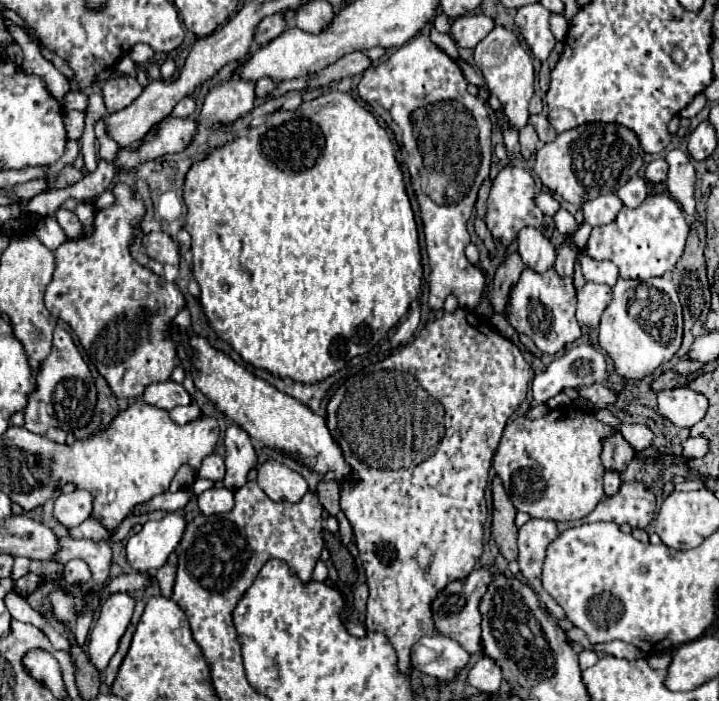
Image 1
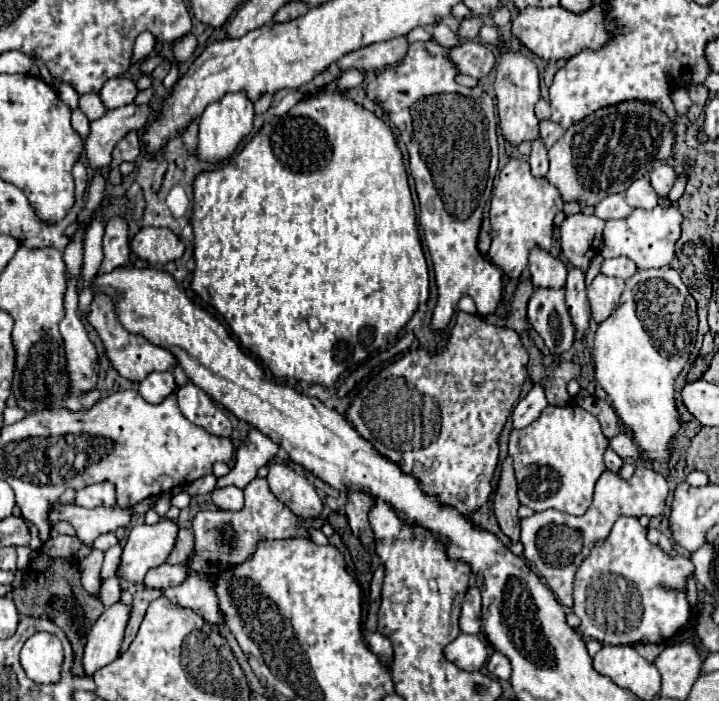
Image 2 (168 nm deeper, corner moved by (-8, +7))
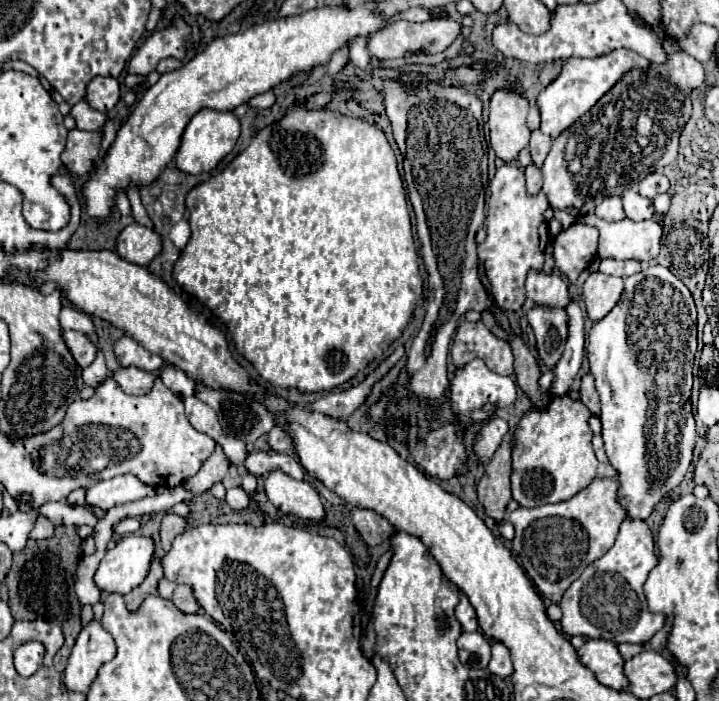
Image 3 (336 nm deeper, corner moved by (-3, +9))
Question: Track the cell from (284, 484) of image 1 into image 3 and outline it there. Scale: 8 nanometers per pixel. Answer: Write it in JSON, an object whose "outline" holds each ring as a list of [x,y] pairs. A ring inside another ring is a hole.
{"outline":[[[272,470],[266,476],[266,496],[268,500],[282,510],[284,514],[292,514],[296,518],[306,518],[320,522],[324,518],[324,506],[316,488],[310,482],[298,482],[280,470]]]}

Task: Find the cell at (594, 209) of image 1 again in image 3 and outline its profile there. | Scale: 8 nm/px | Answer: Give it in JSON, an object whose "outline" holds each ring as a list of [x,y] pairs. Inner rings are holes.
{"outline":[[[618,196],[612,198],[604,198],[604,202],[600,206],[596,206],[596,216],[608,222],[614,220],[622,220],[624,218],[624,210],[622,210],[622,202]]]}

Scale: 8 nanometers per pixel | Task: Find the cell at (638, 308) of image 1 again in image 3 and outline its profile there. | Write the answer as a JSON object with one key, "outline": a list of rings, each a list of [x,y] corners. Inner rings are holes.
{"outline":[[[660,264],[648,266],[626,278],[626,288],[618,304],[592,326],[586,340],[586,352],[600,394],[600,422],[606,456],[618,472],[618,502],[626,510],[626,520],[646,520],[654,506],[684,480],[696,444],[696,424],[690,402],[692,366],[696,356],[696,306],[690,290]],[[654,388],[658,388],[658,400],[650,400]]]}

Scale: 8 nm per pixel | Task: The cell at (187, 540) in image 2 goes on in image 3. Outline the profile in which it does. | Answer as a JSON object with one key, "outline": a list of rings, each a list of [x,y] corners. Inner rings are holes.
{"outline":[[[174,512],[164,514],[162,524],[160,524],[160,540],[162,540],[162,548],[168,552],[172,540],[174,540],[178,534],[182,534],[184,530],[186,530],[186,520],[184,520],[184,518],[180,518],[180,516],[174,514]]]}

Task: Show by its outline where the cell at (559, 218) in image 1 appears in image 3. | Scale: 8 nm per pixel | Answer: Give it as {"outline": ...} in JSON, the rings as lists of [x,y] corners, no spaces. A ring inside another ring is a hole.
{"outline":[[[574,222],[570,228],[562,230],[554,240],[554,260],[556,268],[576,282],[582,270],[590,266],[598,248],[598,230],[588,224]]]}

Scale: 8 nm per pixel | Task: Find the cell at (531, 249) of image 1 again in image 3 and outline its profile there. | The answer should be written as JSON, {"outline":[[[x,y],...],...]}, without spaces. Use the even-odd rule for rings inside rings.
{"outline":[[[542,272],[528,274],[526,296],[536,306],[548,306],[548,308],[566,308],[570,302],[568,284],[562,280],[558,272],[552,272],[548,276]]]}

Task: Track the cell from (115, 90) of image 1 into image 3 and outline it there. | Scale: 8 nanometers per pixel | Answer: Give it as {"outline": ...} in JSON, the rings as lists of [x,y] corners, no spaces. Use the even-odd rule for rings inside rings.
{"outline":[[[96,76],[88,82],[86,86],[86,96],[84,100],[98,112],[108,112],[116,106],[116,102],[120,100],[120,84],[116,78],[104,78],[104,76]]]}

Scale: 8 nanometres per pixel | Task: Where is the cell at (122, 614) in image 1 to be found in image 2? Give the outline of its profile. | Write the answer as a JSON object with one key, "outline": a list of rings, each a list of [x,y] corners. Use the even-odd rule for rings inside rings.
{"outline":[[[115,602],[113,606],[105,608],[105,612],[93,624],[83,654],[83,668],[87,676],[93,676],[99,668],[111,664],[119,656],[119,646],[123,642],[129,614],[131,606]]]}

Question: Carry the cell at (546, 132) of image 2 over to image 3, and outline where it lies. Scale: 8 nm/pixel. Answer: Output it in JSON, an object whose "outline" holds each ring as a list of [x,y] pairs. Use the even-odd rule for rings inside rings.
{"outline":[[[534,130],[532,132],[532,138],[530,138],[528,148],[530,148],[530,154],[532,154],[532,164],[534,166],[540,168],[544,164],[544,158],[546,158],[550,146],[552,146],[552,138],[548,138],[546,134],[542,134],[540,130]]]}

